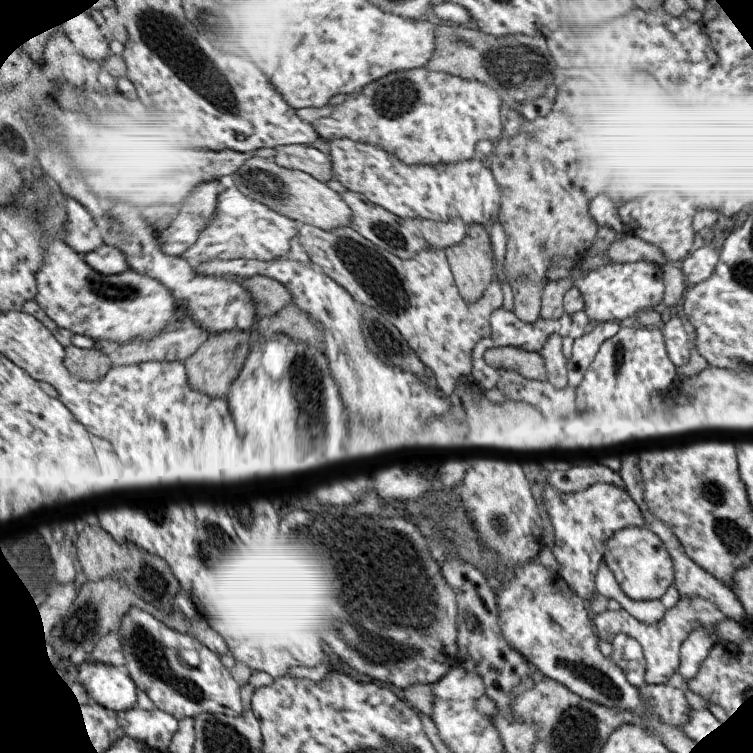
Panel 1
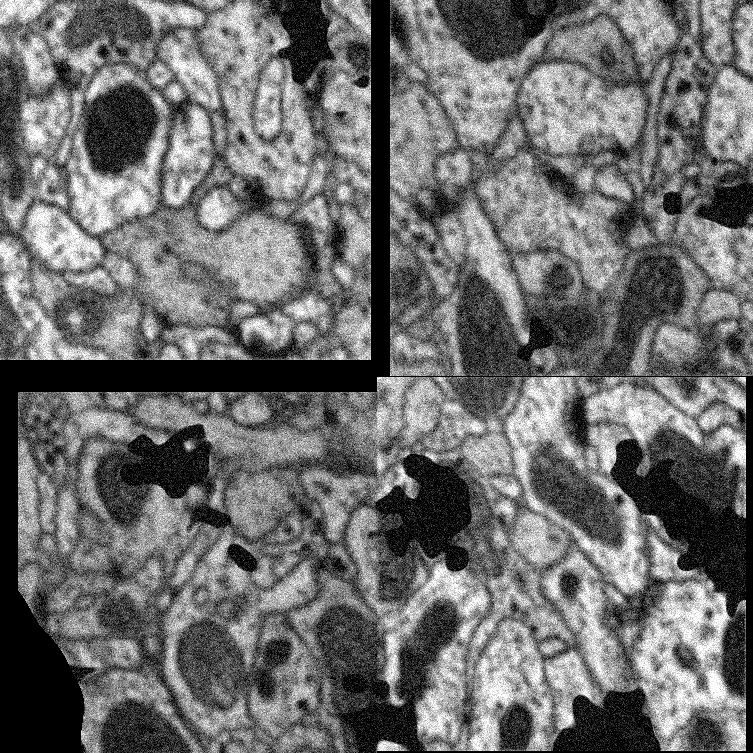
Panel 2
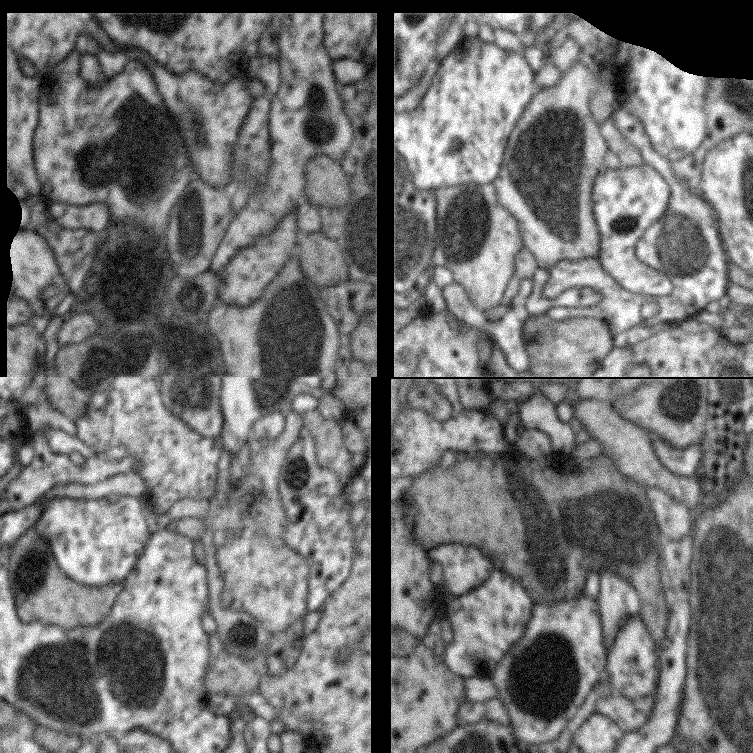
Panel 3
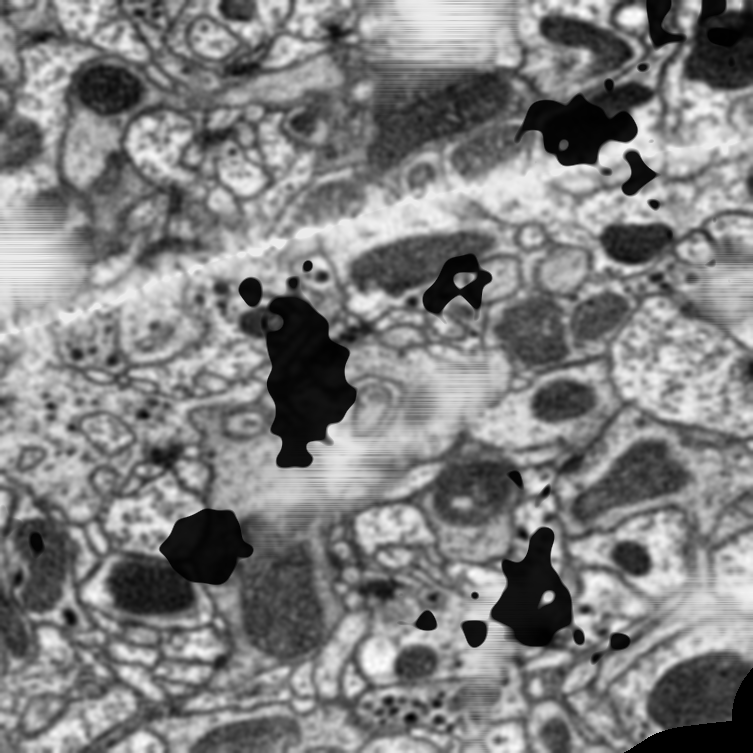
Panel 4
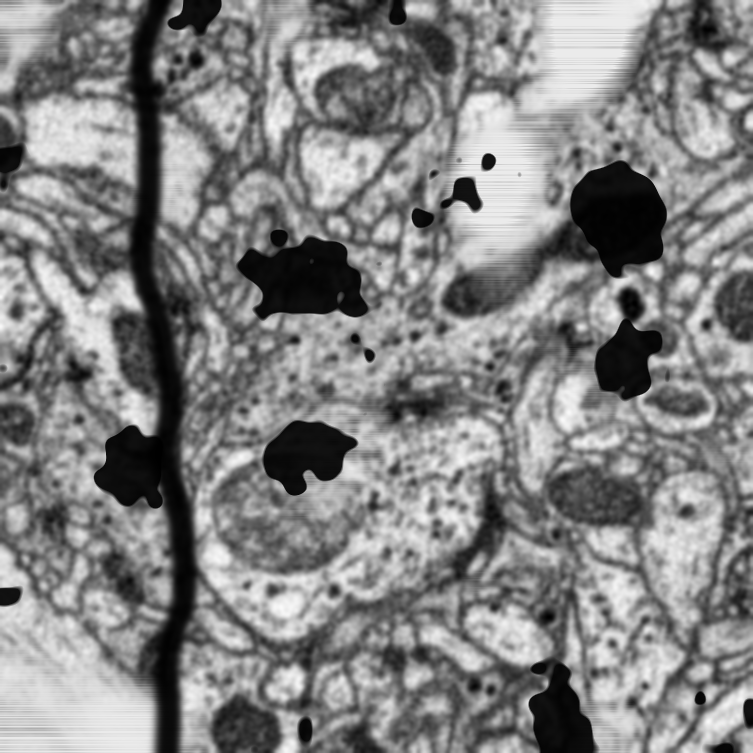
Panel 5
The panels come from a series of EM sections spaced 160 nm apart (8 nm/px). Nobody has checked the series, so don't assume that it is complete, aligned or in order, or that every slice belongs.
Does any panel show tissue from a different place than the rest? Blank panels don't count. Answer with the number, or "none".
5

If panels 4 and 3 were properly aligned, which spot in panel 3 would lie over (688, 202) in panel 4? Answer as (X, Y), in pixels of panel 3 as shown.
(304, 64)

